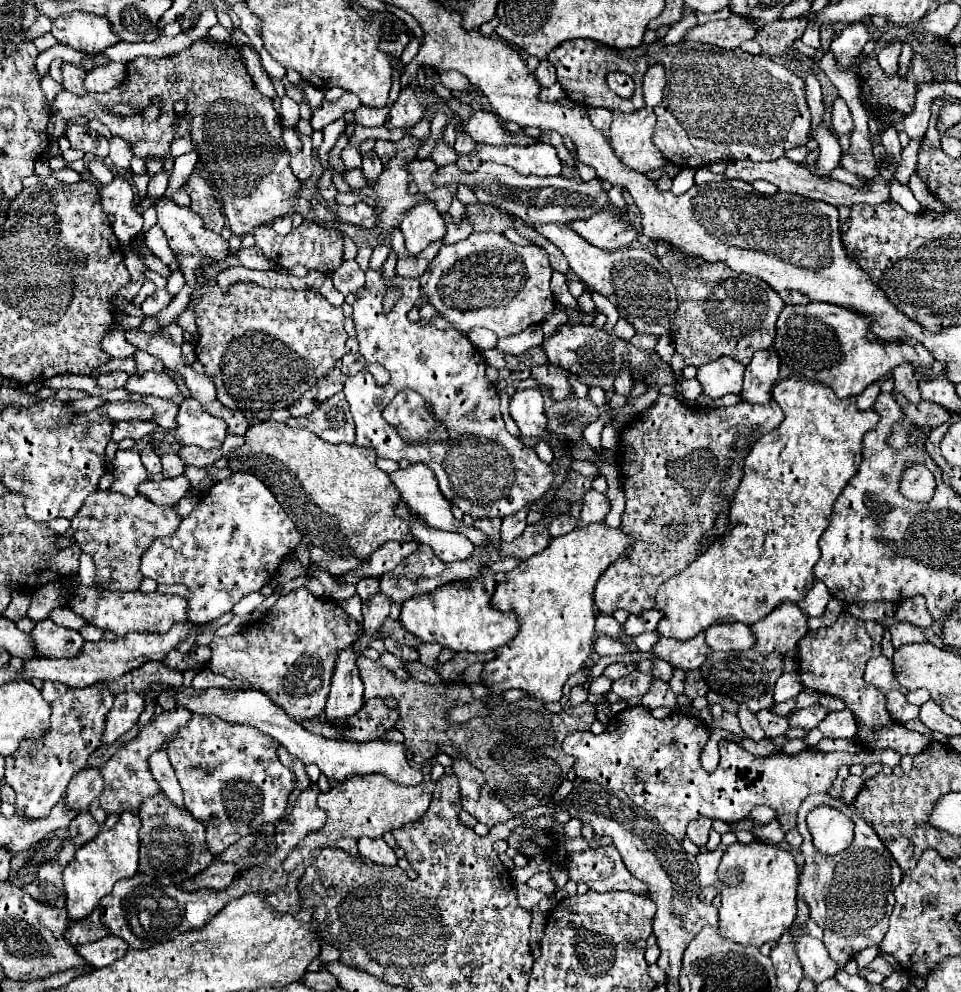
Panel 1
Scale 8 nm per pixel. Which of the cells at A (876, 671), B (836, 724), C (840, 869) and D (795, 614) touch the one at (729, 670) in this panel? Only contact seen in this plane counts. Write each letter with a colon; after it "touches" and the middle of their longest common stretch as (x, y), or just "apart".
A: apart
B: apart
C: apart
D: touches (767, 653)

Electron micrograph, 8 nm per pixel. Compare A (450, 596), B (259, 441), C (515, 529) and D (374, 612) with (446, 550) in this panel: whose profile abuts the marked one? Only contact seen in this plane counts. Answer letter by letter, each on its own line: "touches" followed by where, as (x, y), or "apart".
A: apart
B: touches (405, 519)
C: apart
D: apart

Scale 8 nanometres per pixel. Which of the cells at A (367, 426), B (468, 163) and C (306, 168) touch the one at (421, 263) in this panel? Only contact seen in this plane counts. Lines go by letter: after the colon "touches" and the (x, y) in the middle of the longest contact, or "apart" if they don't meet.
A: touches (406, 277)
B: apart
C: apart

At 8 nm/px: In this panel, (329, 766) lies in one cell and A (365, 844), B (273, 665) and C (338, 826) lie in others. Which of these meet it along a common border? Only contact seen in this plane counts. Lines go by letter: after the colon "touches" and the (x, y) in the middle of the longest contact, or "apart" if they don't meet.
A: apart
B: touches (276, 704)
C: touches (385, 778)

